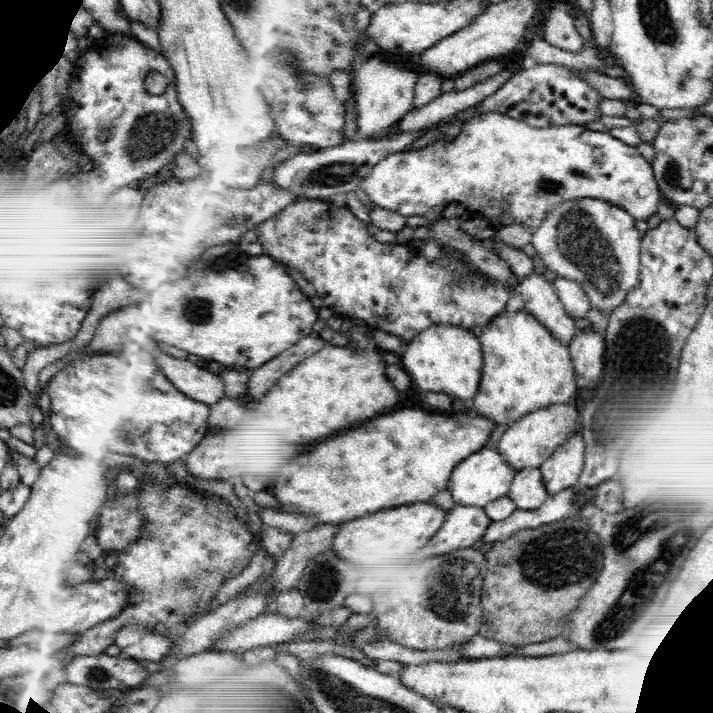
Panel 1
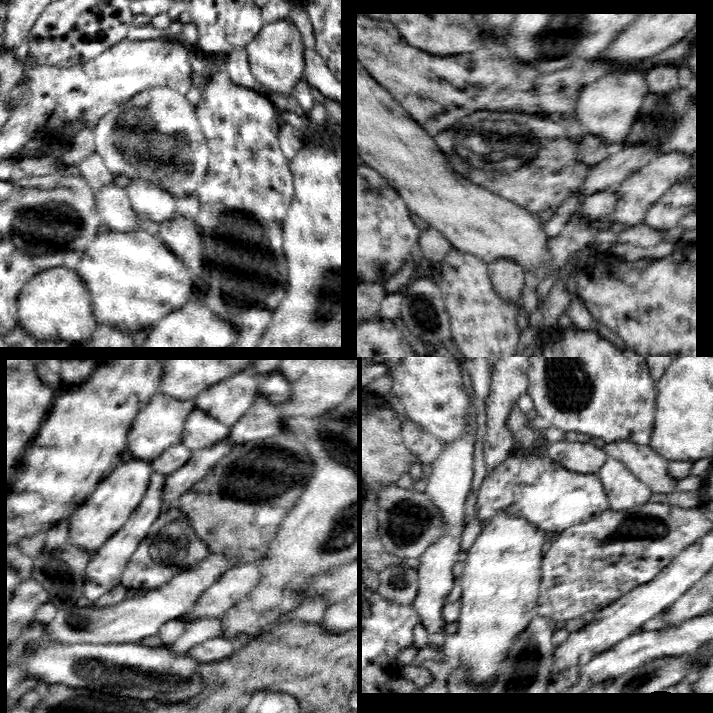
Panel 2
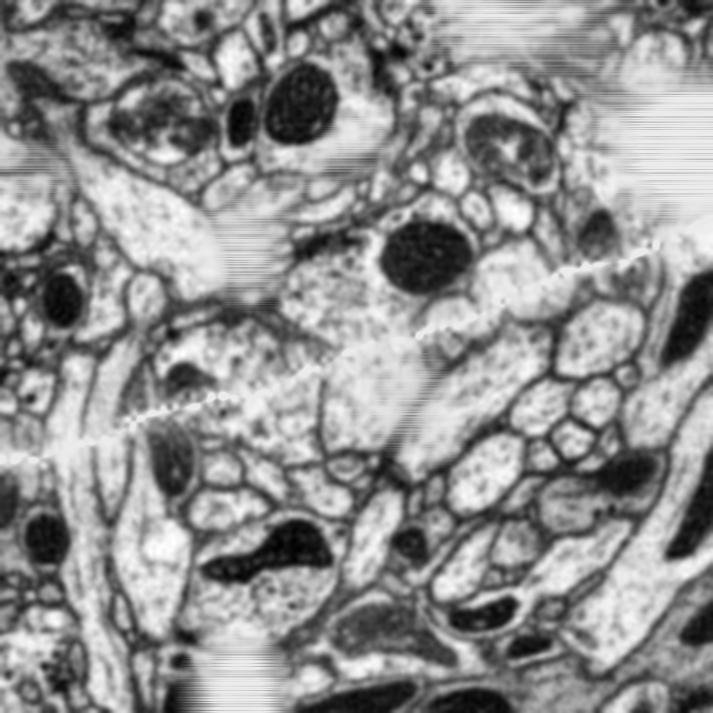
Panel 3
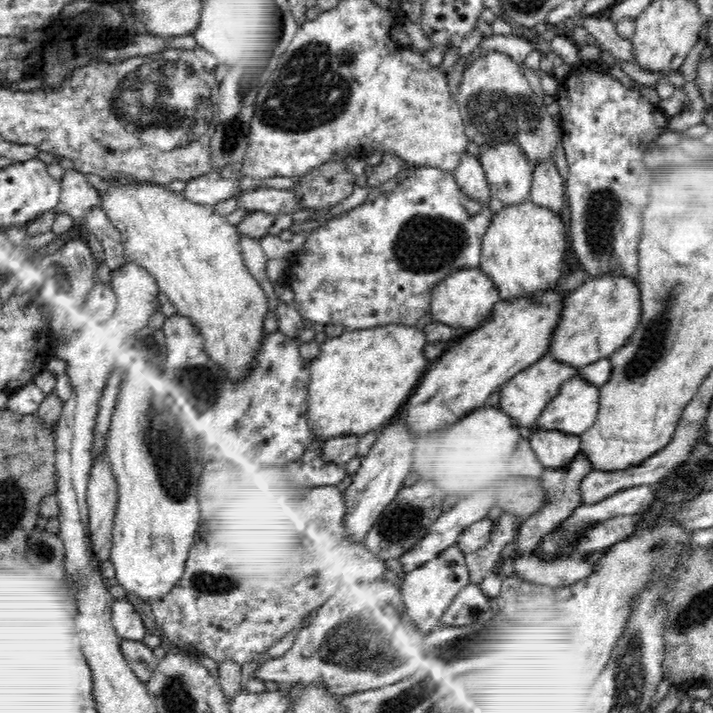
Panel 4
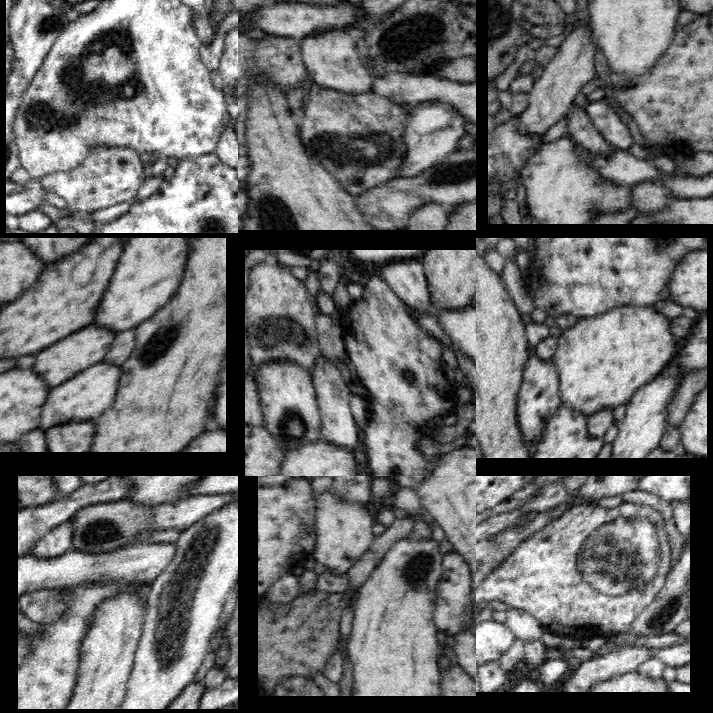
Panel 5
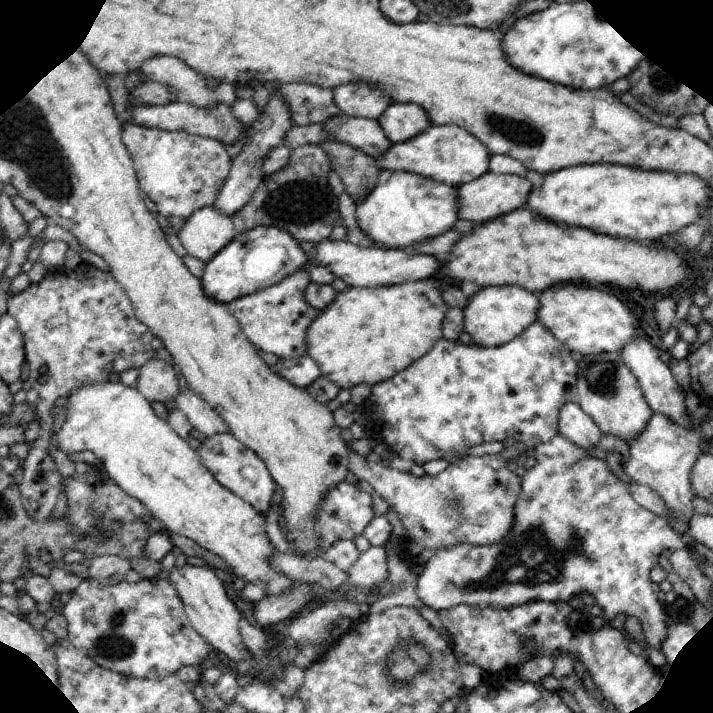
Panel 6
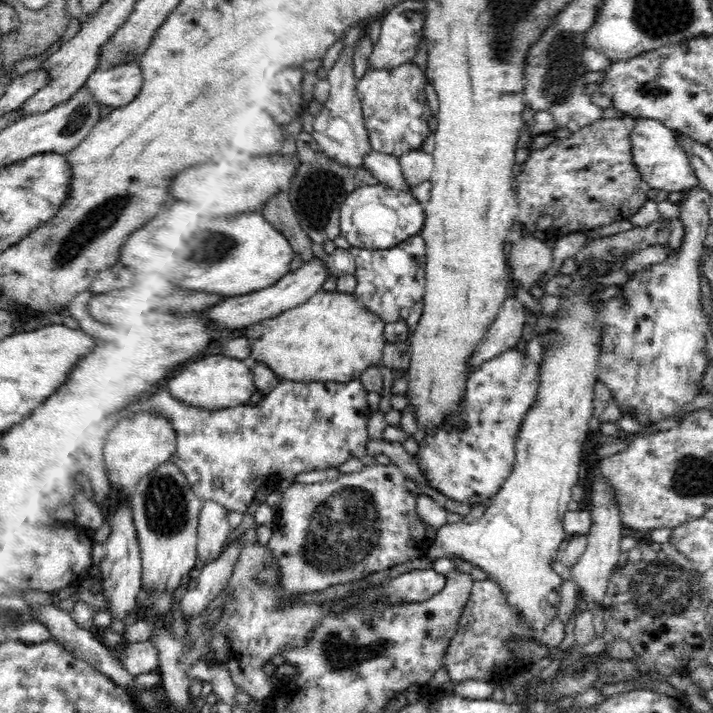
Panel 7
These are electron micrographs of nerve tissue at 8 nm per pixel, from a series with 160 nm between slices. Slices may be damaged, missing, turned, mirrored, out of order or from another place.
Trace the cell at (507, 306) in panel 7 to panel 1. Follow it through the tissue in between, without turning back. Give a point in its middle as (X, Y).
(217, 456)

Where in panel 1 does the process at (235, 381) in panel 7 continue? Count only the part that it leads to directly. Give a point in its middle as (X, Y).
(451, 361)

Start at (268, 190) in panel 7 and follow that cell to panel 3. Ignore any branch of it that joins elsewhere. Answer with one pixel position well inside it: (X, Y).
(595, 403)

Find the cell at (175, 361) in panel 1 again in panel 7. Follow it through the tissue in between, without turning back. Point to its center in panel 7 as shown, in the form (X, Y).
(528, 257)

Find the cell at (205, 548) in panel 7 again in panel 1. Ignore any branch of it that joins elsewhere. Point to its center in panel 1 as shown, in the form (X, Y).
(540, 297)

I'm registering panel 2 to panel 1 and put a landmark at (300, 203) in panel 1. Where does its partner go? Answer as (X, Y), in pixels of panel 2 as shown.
(573, 258)

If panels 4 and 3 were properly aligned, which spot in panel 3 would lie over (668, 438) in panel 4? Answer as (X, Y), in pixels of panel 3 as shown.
(687, 442)

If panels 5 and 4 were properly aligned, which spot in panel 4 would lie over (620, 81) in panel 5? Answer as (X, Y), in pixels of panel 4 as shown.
(137, 579)

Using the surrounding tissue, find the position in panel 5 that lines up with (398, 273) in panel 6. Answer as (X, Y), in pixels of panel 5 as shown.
(674, 365)

